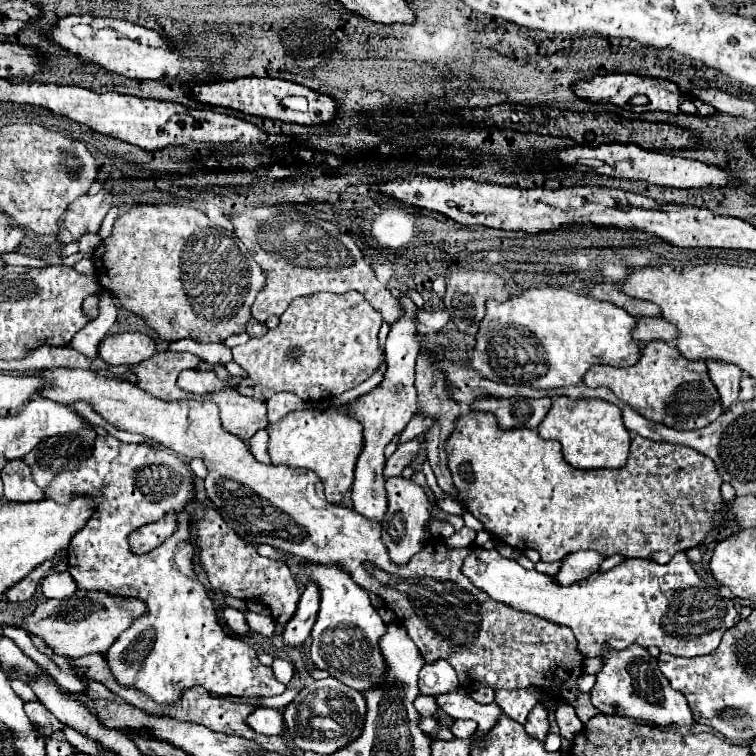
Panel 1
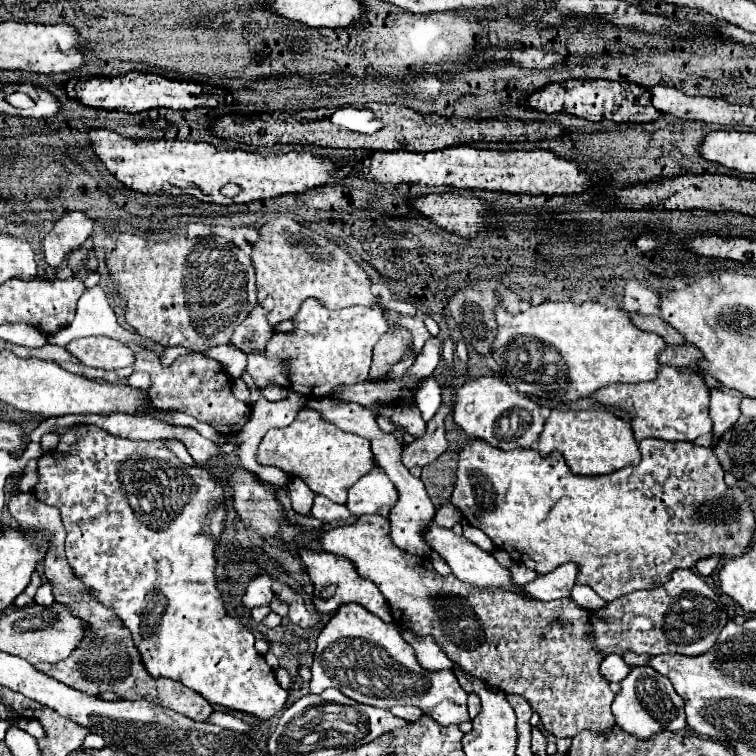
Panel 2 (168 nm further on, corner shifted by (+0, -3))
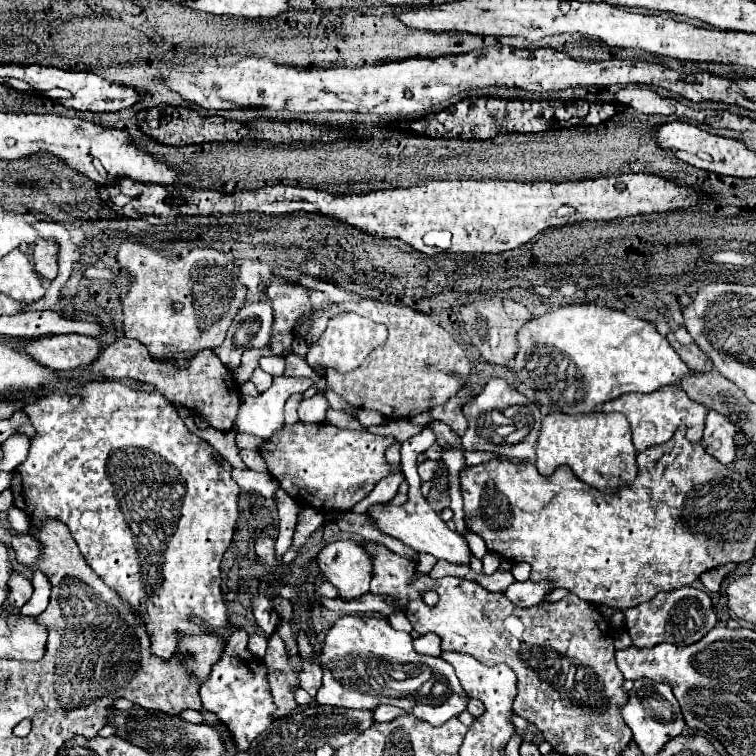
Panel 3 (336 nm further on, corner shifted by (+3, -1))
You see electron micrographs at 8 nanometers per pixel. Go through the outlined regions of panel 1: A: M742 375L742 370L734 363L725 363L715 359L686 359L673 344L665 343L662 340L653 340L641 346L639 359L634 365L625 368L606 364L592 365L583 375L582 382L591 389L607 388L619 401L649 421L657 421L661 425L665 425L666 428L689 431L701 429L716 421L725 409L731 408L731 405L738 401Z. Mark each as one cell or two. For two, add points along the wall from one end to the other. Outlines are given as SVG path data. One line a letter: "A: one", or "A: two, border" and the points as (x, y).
A: two, border (706, 360), (705, 365), (709, 378), (717, 390), (724, 410)

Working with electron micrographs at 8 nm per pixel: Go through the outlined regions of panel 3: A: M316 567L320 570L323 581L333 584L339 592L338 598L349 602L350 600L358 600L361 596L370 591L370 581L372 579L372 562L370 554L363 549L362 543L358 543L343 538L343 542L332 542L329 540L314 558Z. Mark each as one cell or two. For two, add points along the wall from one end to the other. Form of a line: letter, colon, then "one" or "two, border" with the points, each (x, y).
A: one

